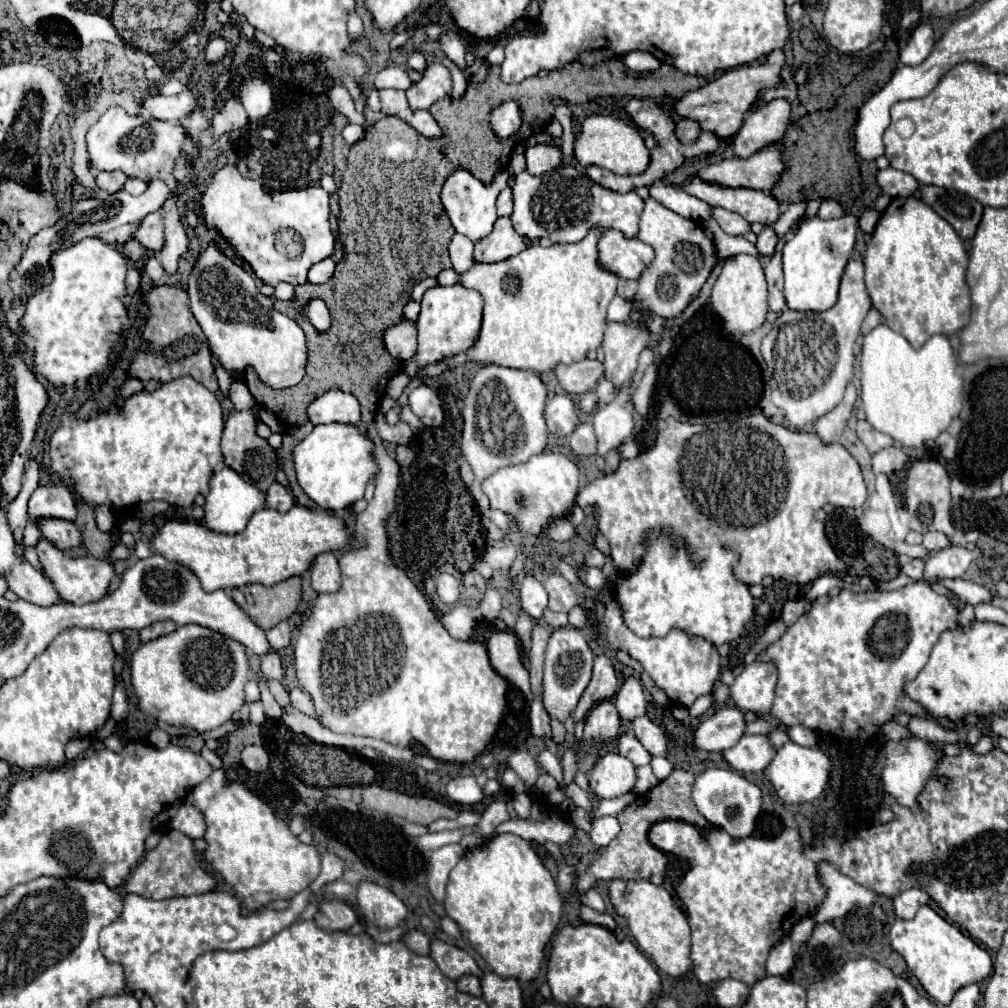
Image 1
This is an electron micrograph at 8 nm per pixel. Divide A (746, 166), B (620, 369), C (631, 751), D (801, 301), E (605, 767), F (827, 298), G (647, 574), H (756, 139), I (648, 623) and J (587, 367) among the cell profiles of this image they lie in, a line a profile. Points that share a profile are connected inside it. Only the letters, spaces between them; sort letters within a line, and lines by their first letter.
A
B
C
D F
E
G I
H
J

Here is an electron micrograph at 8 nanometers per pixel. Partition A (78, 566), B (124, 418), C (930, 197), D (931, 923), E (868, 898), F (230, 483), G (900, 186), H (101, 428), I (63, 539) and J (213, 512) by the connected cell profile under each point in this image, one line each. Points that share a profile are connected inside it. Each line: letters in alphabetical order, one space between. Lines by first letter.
A
B H
C
D
E
F J
G
I

